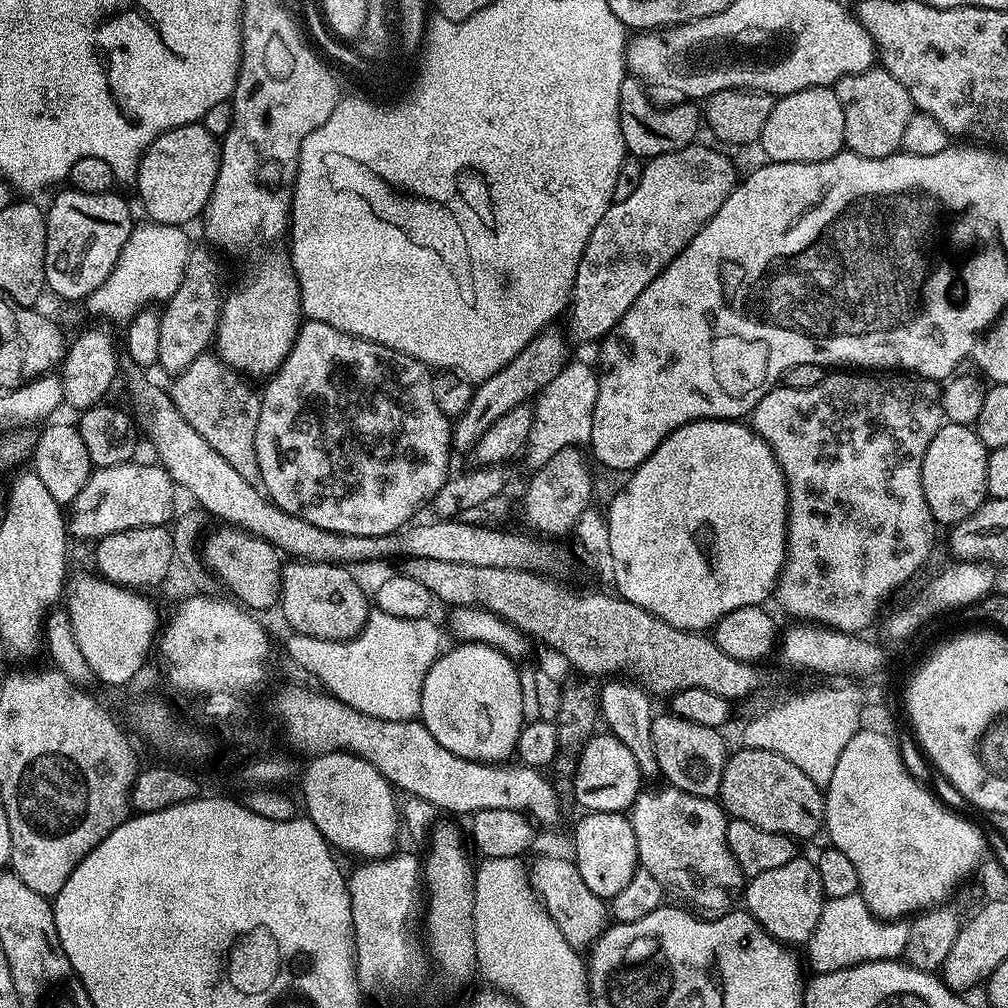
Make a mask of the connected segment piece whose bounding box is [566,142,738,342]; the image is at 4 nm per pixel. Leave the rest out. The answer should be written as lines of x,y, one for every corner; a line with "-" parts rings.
700,143
651,157
645,163
634,194
623,202
613,202
606,214
602,214
602,222
594,226
572,287
566,332
573,341
603,341
626,310
634,306
638,294
658,278
660,271
702,230
704,223
714,218
718,206
726,202
736,187
735,166
722,153

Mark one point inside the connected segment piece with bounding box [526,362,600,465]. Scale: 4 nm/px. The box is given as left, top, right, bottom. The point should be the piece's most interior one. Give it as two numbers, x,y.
572,396

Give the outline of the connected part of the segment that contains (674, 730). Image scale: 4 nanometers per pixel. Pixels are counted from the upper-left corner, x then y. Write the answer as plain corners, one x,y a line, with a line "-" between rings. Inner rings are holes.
671,714
657,715
652,721
654,750
658,758
660,776
671,787
681,788
686,794
715,797
720,790
724,767
730,748
724,745
721,733
710,726
698,726
698,722
683,720

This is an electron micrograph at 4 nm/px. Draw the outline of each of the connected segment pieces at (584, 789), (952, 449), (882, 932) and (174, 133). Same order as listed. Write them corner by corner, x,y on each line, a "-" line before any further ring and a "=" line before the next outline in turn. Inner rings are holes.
593,734
586,742
576,767
576,773
570,781
570,787
572,787
573,794
576,795
577,802
584,807
585,813
624,812
631,809
633,802
636,801
636,795
642,791
642,777
638,770
638,762
634,762
634,754
630,754
630,750
626,750
626,746
622,746
622,742
618,742
616,736
611,734
600,735
=
944,423
934,434
926,454
922,458
922,494
926,494
926,506
930,506
930,514
936,519
937,525
955,526
960,524
970,514
974,514
989,499
986,486
986,462
989,449
978,438
975,427
966,424
=
860,893
827,899
818,924
806,943
808,962
815,975
852,968
866,961
899,959
908,945
911,923
905,919
881,921
869,910
=
197,122
178,126
163,132
144,151
140,169
136,175
134,191
144,203
144,212
153,224
179,224
188,226
192,219
199,217
208,204
214,190
214,182
220,169
221,141

